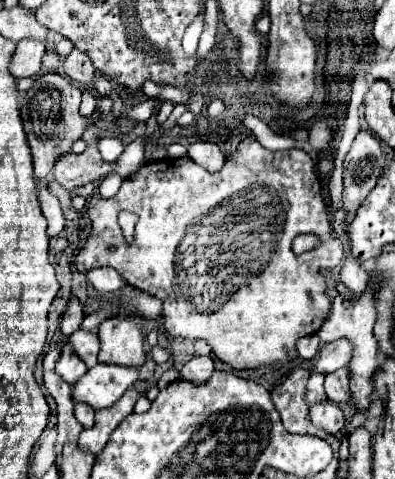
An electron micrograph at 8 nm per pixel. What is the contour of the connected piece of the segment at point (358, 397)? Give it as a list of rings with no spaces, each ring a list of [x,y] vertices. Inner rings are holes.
[[[366,289],[366,293],[358,299],[358,303],[352,309],[340,309],[340,311],[330,311],[326,323],[320,327],[318,337],[322,344],[331,343],[335,339],[346,338],[352,341],[354,345],[354,355],[350,361],[350,393],[352,393],[352,403],[358,411],[368,409],[370,403],[370,395],[372,395],[372,383],[370,377],[376,373],[378,369],[378,361],[376,361],[376,351],[378,351],[378,343],[374,339],[372,327],[376,323],[376,309],[374,309],[374,293],[372,289]]]

